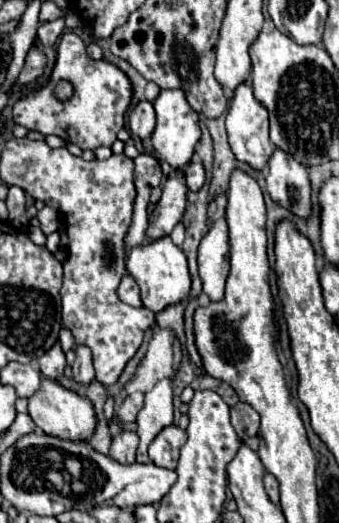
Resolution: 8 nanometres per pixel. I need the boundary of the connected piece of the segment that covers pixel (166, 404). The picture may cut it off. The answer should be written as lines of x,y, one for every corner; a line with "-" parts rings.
161,379
157,385
144,396
144,406
137,415
137,463
151,463
147,455
147,447
155,439
155,435
173,423
173,389
171,379

